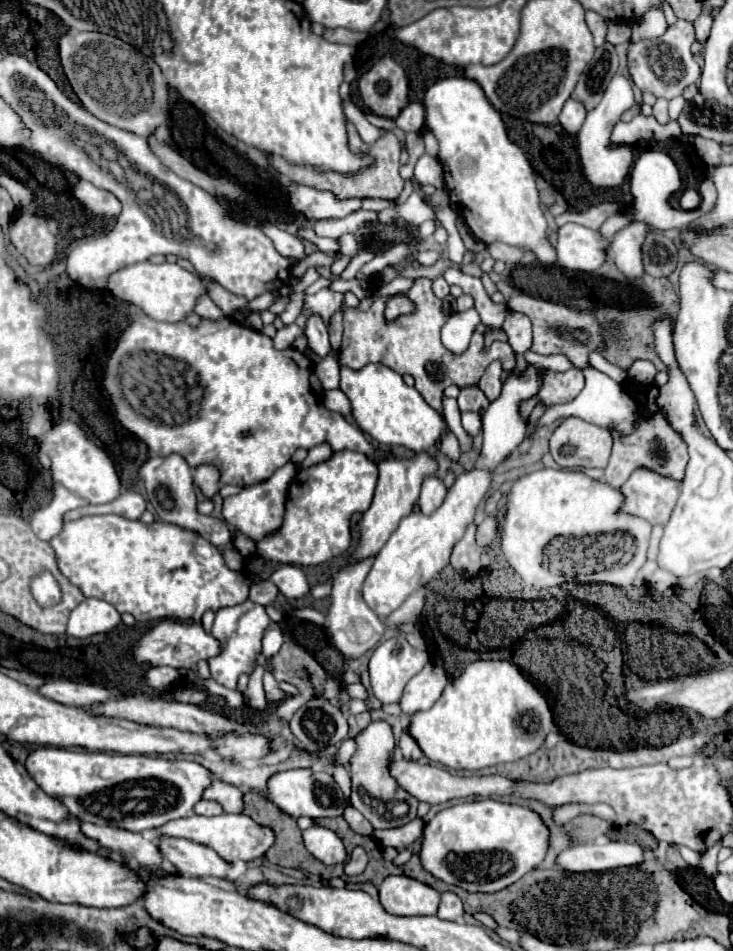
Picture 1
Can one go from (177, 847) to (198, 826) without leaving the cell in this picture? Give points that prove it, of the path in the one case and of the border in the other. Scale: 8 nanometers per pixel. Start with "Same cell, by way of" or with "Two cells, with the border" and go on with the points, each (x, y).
Two cells, with the border (156, 834), (174, 838), (186, 838), (186, 840), (198, 842), (198, 844), (212, 848), (214, 852), (218, 853), (220, 858), (229, 863)

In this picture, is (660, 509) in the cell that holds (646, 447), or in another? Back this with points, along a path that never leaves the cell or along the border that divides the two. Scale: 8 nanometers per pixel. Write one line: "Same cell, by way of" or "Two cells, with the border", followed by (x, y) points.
Two cells, with the border (618, 489), (626, 482), (636, 468), (641, 467), (655, 470), (660, 474), (664, 474), (664, 476), (671, 476), (676, 480), (682, 481)

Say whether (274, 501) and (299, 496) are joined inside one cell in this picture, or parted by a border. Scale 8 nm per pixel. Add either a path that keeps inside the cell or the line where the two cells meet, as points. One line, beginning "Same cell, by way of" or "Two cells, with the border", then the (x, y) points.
Two cells, with the border (257, 543), (268, 534), (272, 534), (272, 532), (280, 529), (285, 516), (285, 503), (289, 494), (289, 487), (296, 475), (297, 469)

